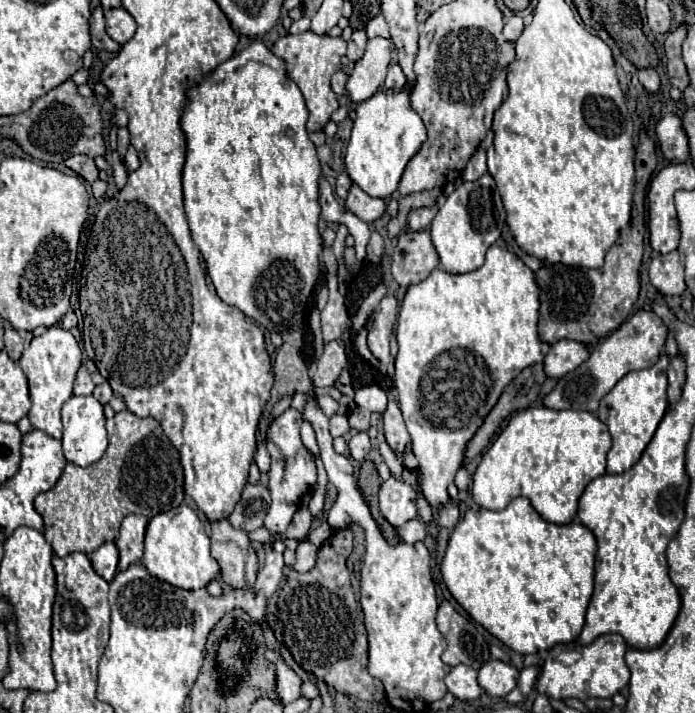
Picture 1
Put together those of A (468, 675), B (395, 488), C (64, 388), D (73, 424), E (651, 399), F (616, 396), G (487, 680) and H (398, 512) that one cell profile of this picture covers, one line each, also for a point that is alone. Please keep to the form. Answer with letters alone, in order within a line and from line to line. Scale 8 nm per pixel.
A
B H
C
D
E F
G

